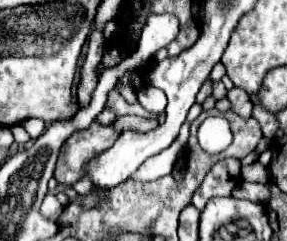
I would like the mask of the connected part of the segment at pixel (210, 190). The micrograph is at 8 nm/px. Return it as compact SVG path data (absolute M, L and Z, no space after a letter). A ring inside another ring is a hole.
M226 158L216 162L200 184L198 192L192 196L192 204L202 210L206 202L214 196L230 196L230 192L240 182L240 162L236 158Z

